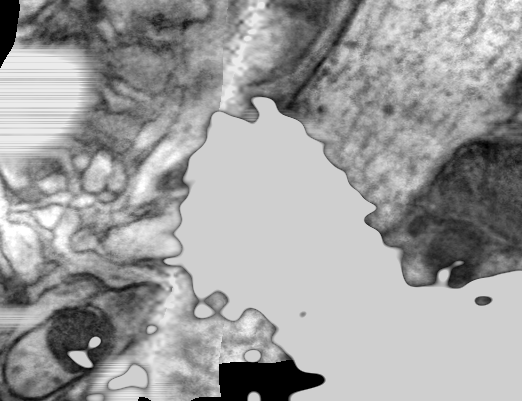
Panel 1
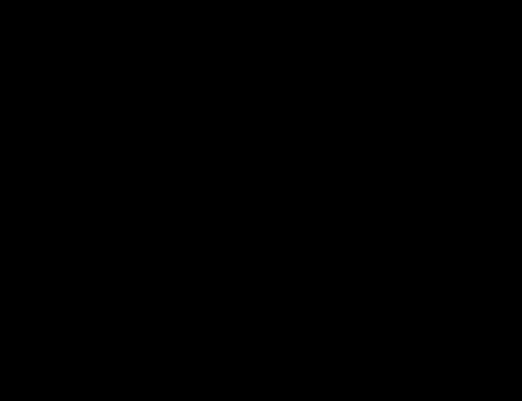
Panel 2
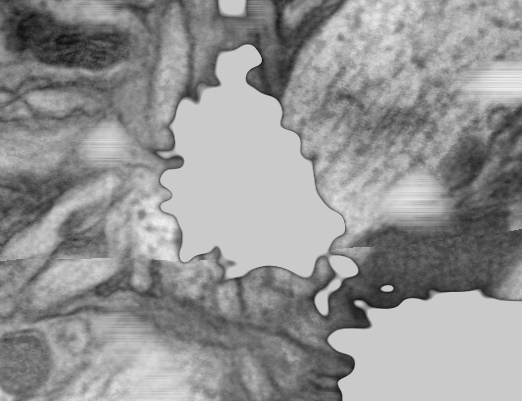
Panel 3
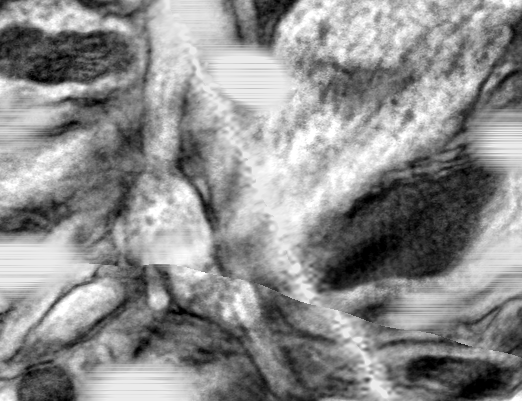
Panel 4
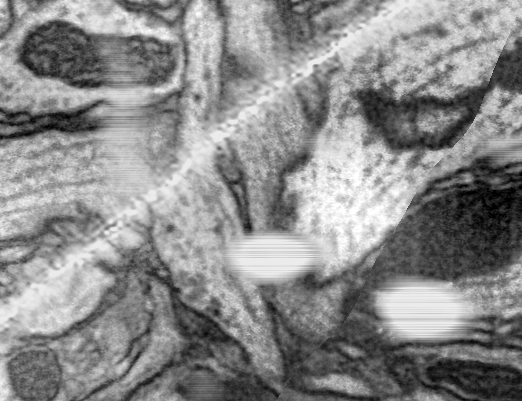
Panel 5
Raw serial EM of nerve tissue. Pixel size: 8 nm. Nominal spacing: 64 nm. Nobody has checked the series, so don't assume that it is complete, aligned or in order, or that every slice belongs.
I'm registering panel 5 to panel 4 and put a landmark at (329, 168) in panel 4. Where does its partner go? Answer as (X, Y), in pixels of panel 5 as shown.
(376, 202)

